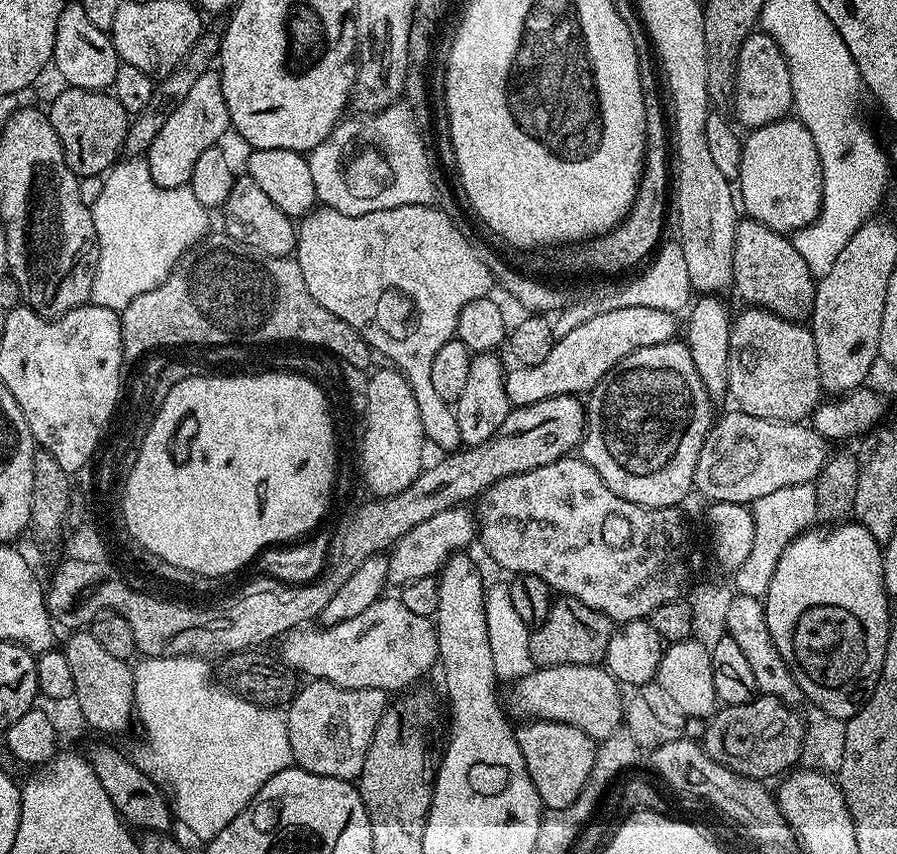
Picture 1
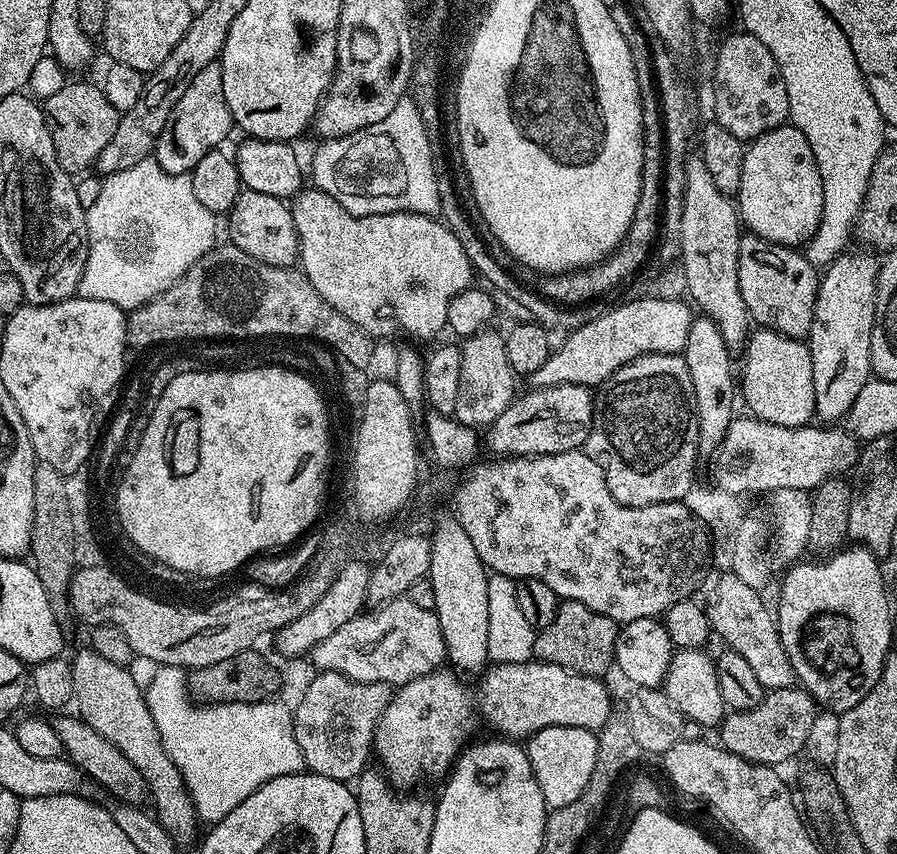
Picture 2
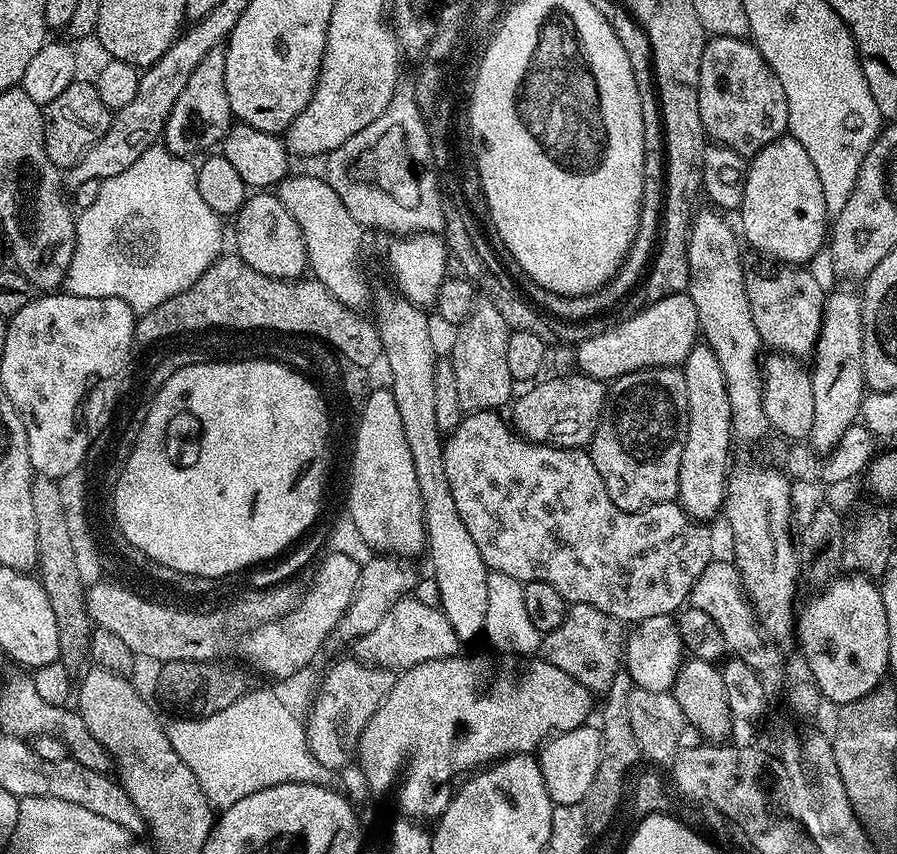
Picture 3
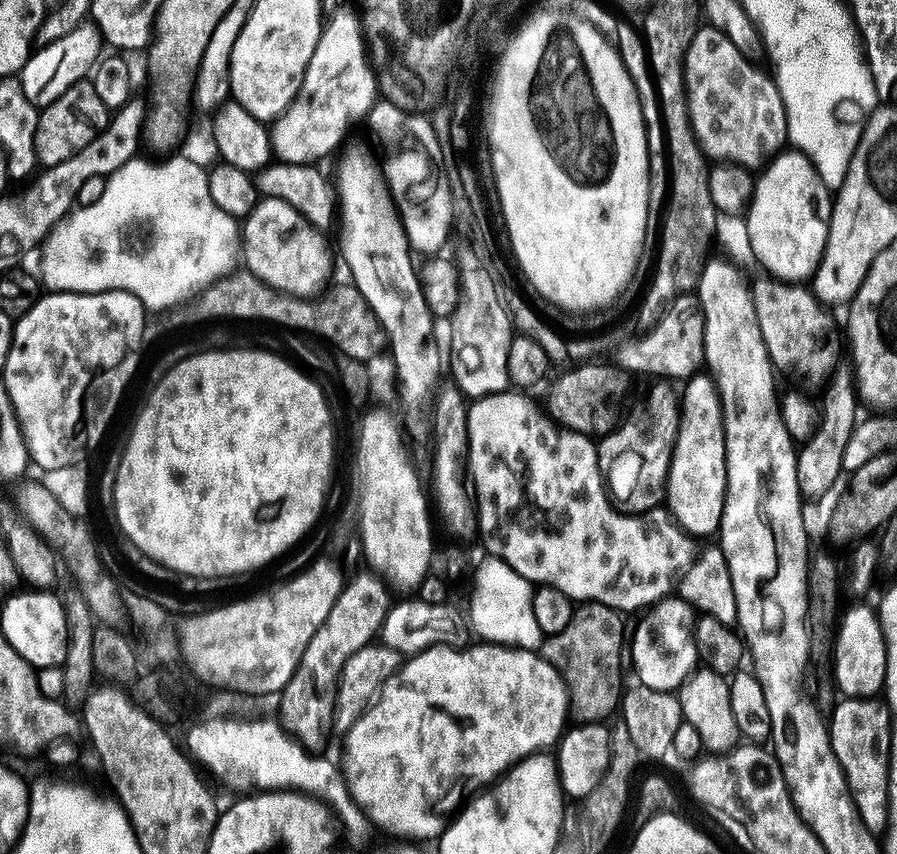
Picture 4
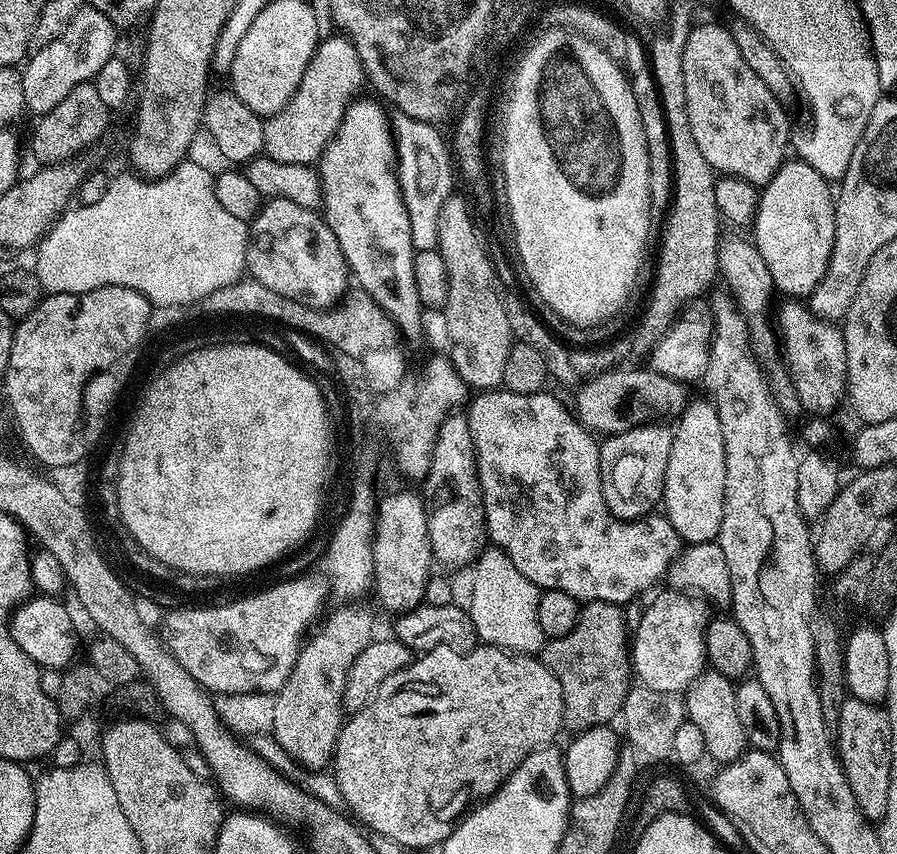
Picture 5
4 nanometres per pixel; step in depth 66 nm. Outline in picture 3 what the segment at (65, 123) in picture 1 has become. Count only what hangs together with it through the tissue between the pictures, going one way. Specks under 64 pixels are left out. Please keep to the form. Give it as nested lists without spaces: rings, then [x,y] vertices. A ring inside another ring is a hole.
[[[73,79],[72,83],[66,86],[66,90],[58,94],[58,98],[54,98],[42,108],[46,154],[52,165],[61,170],[73,168],[86,154],[86,150],[90,150],[90,146],[94,146],[94,142],[98,142],[98,138],[102,138],[106,130],[110,130],[114,115],[113,109],[108,108],[106,102],[102,102],[95,83],[88,81],[87,84],[80,79]]]

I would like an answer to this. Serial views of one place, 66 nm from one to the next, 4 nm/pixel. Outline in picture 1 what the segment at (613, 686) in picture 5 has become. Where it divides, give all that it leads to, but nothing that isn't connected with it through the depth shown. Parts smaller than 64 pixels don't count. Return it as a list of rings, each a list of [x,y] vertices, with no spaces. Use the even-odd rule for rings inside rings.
[[[557,595],[550,606],[550,614],[546,614],[546,622],[542,622],[542,626],[538,626],[528,637],[533,665],[542,668],[552,668],[556,664],[599,665],[606,654],[606,646],[610,646],[613,631],[614,622],[606,614],[590,610],[586,602],[578,602],[578,598],[573,596]]]

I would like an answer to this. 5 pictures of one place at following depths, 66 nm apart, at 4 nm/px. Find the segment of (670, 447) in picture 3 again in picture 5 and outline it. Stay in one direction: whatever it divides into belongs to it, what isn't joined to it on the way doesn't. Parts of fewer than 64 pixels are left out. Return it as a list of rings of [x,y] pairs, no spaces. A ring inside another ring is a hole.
[[[648,422],[617,431],[600,444],[600,485],[606,506],[619,520],[647,517],[661,503],[666,462],[670,458],[673,429]]]

